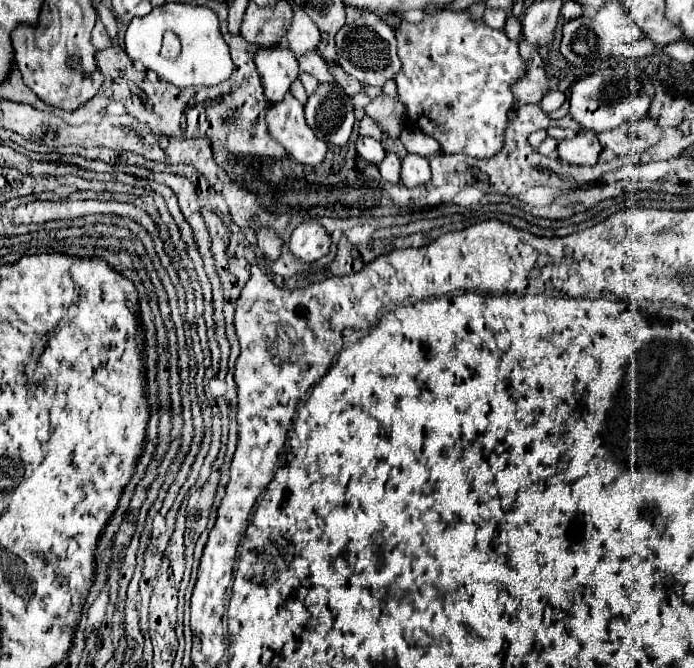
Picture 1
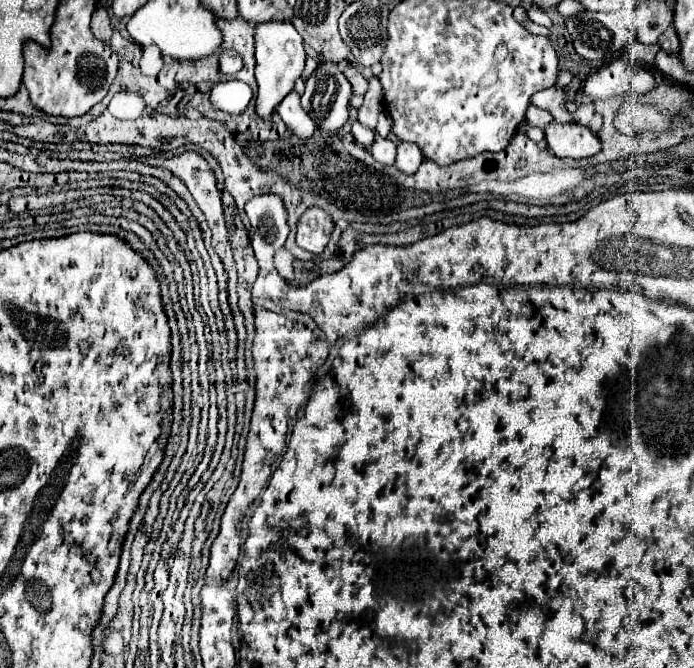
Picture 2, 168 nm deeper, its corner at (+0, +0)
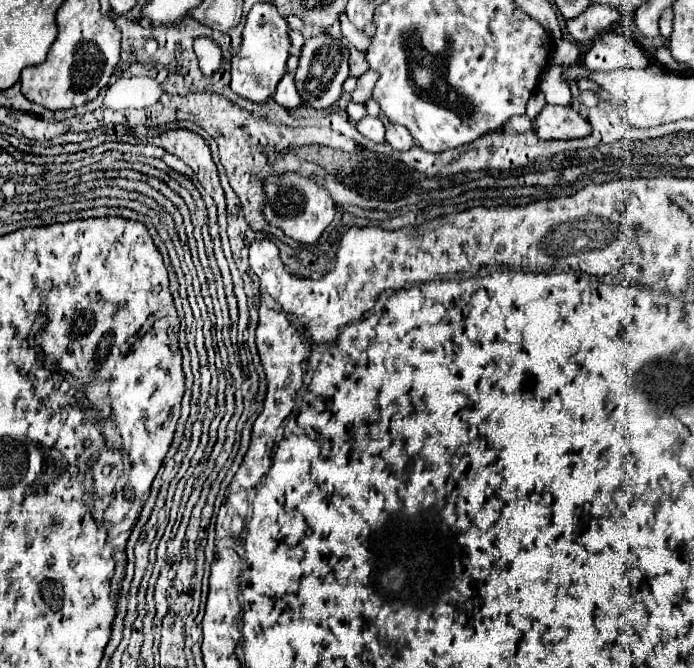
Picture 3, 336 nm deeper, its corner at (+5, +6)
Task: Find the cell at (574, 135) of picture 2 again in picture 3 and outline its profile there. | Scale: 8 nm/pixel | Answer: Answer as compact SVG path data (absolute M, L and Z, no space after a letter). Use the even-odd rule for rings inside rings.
M546 105L536 117L536 135L542 141L570 141L592 133L592 125L582 119L572 107Z

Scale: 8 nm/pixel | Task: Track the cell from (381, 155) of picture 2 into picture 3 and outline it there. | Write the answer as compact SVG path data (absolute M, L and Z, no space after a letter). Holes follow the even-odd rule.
M366 115L366 117L360 121L358 131L360 131L366 139L370 139L370 141L374 141L374 143L384 143L384 125L382 125L382 121L376 119L376 117Z

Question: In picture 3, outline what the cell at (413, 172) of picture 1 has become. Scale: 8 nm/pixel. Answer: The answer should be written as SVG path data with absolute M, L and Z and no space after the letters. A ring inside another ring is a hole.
M388 125L386 127L386 141L394 151L408 151L414 145L412 135L402 125Z

